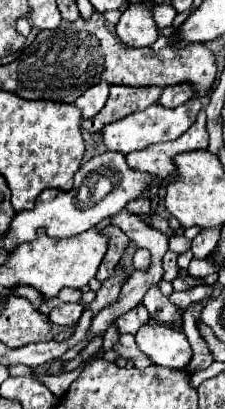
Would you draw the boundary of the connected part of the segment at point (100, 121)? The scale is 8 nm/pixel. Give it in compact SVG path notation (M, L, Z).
M111 86L109 102L105 104L105 110L97 114L97 118L91 118L89 122L83 122L81 126L89 132L99 132L103 126L121 120L133 112L145 110L151 104L155 104L161 96L163 88L159 86L145 86L145 88L135 88L135 86Z

